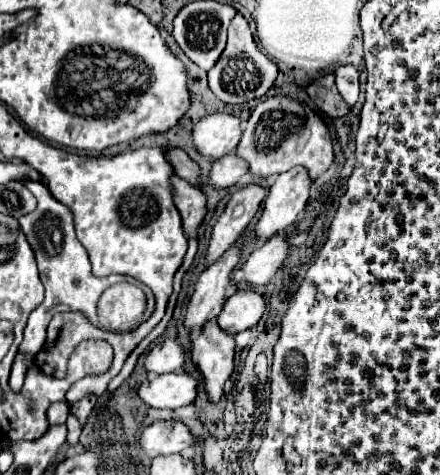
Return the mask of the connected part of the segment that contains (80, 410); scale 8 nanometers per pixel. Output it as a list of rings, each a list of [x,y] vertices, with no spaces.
[[[87,395],[87,397],[83,397],[81,401],[75,401],[75,403],[69,403],[69,413],[73,415],[73,417],[77,417],[79,419],[79,423],[85,423],[85,419],[87,419],[87,415],[91,413],[91,409],[95,407],[95,403],[97,403],[97,397],[95,395]]]

